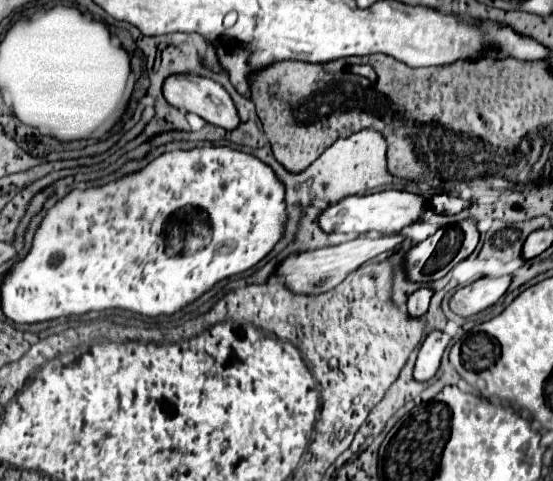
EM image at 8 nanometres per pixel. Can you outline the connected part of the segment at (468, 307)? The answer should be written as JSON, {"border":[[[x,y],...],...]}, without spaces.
{"border":[[[495,276],[495,278],[479,278],[477,282],[457,290],[451,298],[451,310],[459,316],[473,316],[487,306],[493,306],[509,288],[511,276]]]}

